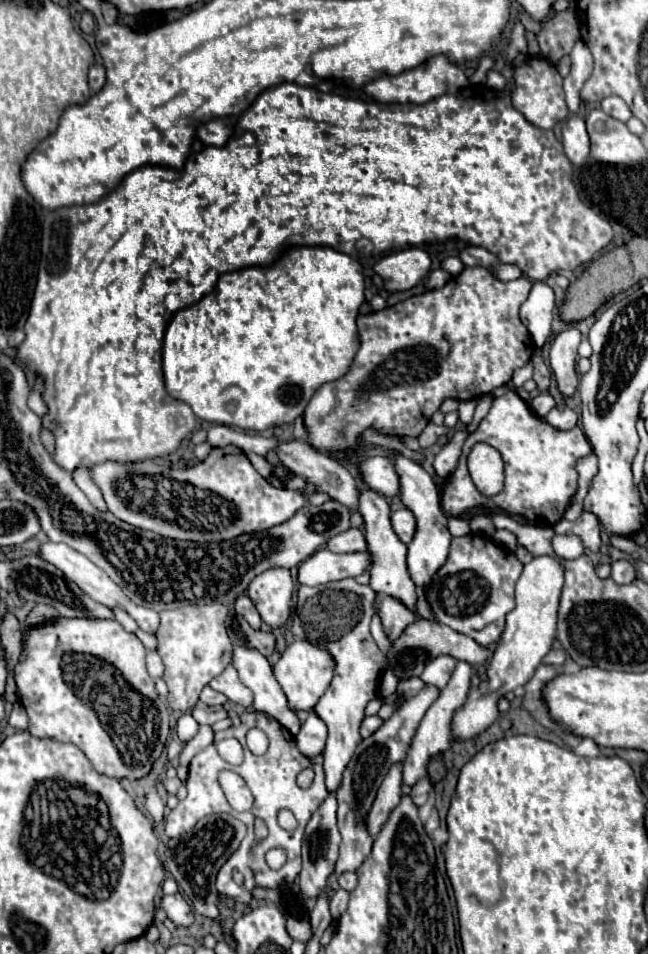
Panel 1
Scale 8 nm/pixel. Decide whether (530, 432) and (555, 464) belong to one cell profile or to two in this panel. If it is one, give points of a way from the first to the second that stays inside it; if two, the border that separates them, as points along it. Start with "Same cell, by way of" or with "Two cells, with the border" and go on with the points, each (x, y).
Same cell, by way of (548, 465)

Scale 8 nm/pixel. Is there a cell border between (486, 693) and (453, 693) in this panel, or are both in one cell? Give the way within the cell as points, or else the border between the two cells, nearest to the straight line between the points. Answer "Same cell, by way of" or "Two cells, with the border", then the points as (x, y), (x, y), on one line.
Two cells, with the border (456, 739), (452, 735), (452, 719), (456, 711), (461, 709), (468, 700), (471, 688)

